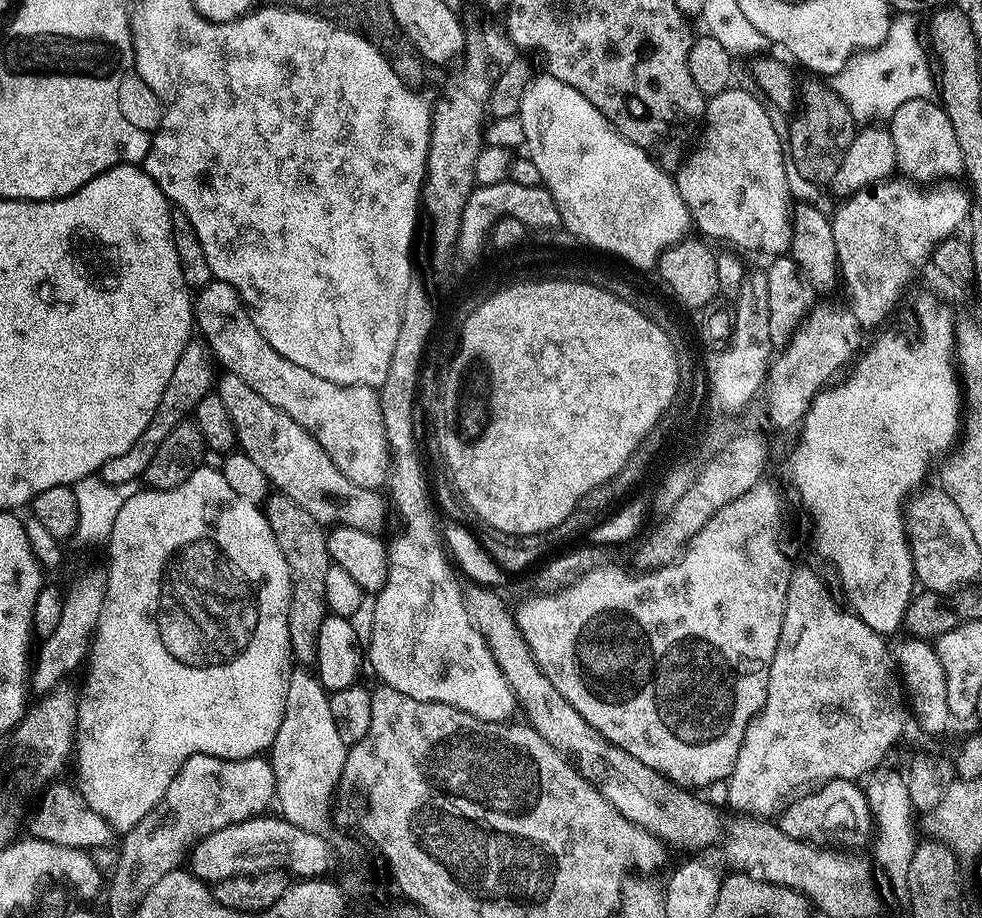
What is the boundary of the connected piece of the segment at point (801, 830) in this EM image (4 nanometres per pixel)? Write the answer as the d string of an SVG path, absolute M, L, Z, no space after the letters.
M831 780L804 793L780 813L778 827L795 840L804 840L813 846L835 846L840 850L867 849L874 836L874 821L865 789L850 780Z

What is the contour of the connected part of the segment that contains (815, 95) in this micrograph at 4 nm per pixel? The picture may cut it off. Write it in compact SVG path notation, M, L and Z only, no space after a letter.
M820 78L799 81L798 107L786 132L786 152L790 157L791 167L804 180L812 184L831 185L834 174L838 174L838 166L842 166L842 158L846 158L846 150L850 150L850 142L856 137L858 123L851 116L846 102L832 89L831 83Z

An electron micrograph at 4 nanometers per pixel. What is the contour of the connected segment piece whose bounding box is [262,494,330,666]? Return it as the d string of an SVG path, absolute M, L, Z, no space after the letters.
M272 494L263 501L262 511L264 516L270 522L270 530L274 530L274 538L278 542L278 546L282 550L282 558L286 558L286 566L290 566L290 578L292 579L292 593L290 594L290 610L288 611L288 633L290 634L290 646L292 647L293 657L301 665L312 666L316 663L316 639L318 638L318 630L322 626L325 616L329 615L328 606L325 604L326 598L326 570L330 563L328 554L328 538L325 529L314 518L310 518L310 514L306 514L306 510L302 510L302 506L298 506L298 502L294 502L290 498L281 494Z

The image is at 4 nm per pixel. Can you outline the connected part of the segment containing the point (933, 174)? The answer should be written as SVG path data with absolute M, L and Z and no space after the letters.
M935 99L906 101L898 106L890 117L890 131L894 138L896 167L905 177L917 182L936 182L941 178L956 178L964 172L962 146L958 146L950 118Z

